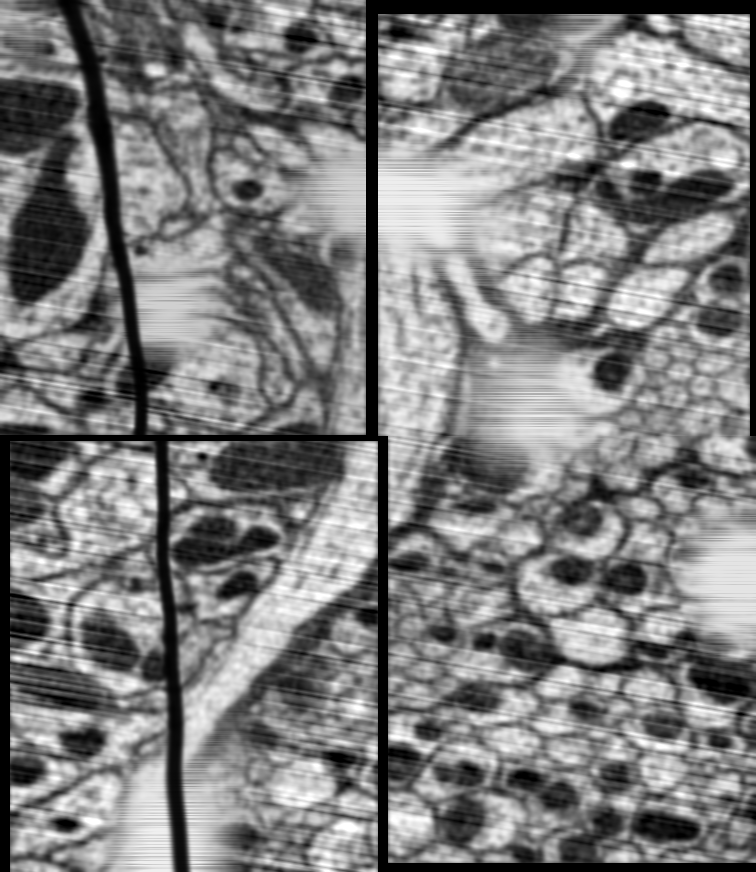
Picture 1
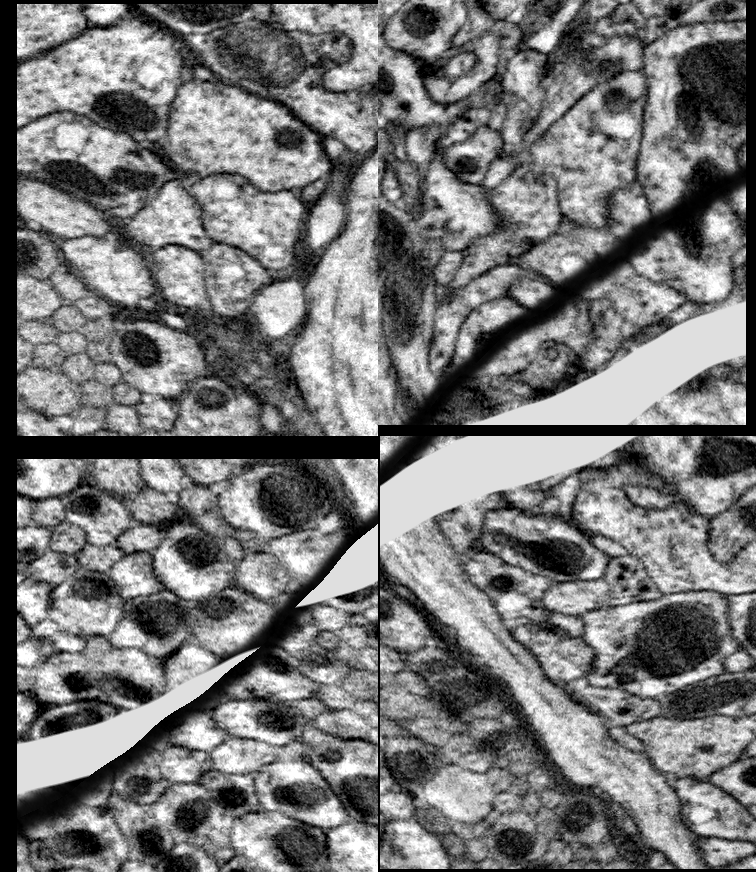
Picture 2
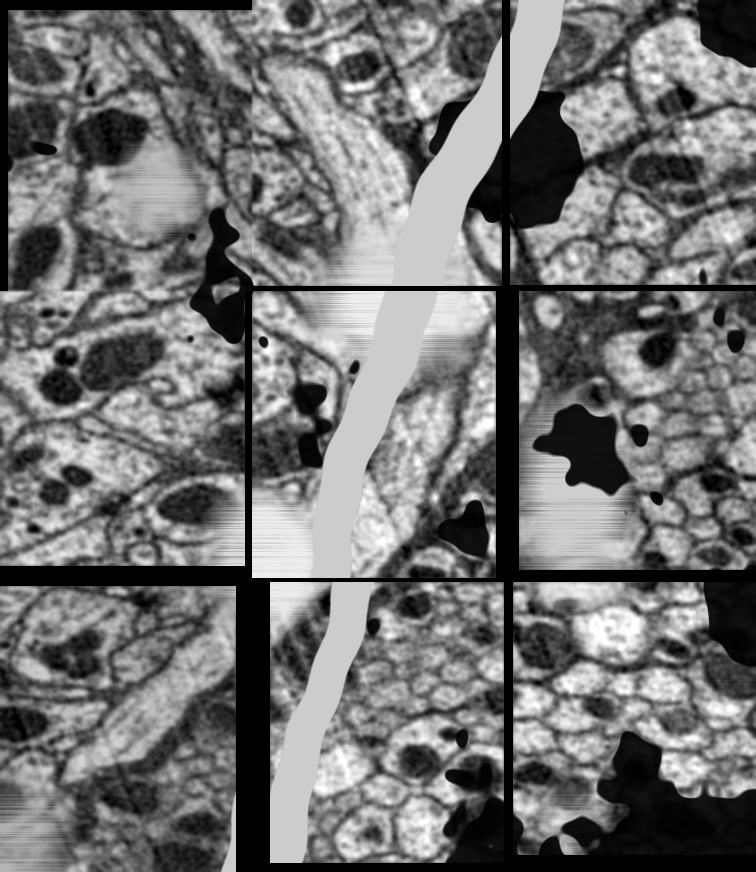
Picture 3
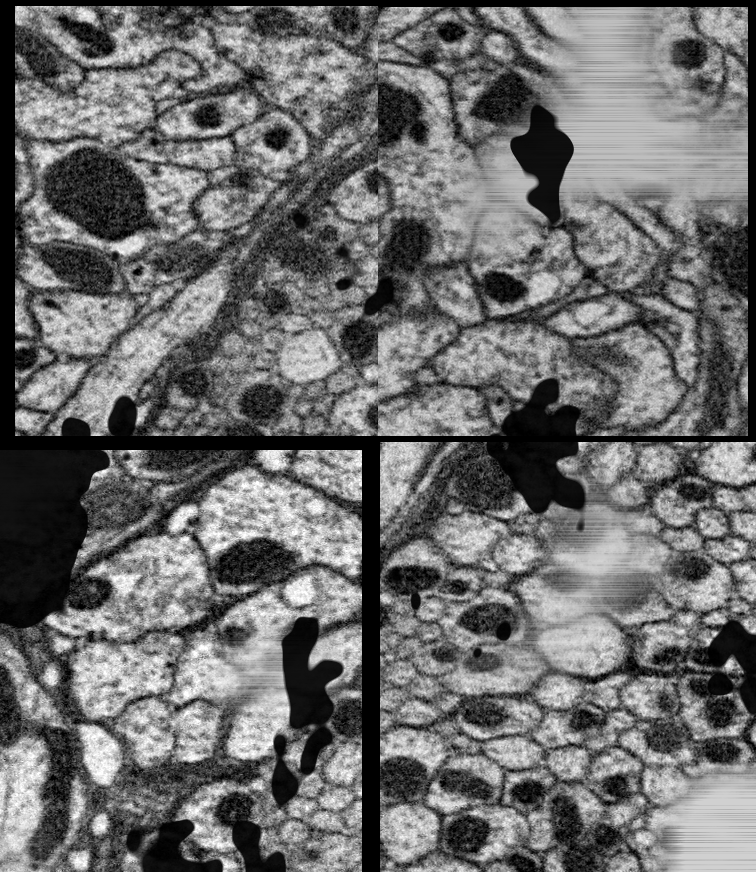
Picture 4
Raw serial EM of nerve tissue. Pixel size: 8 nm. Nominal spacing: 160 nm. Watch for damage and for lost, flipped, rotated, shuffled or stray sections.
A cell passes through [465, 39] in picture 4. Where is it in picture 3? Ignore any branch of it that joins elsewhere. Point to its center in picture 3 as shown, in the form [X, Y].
[62, 41]

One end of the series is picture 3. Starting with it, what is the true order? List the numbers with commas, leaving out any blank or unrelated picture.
3, 1, 2, 4

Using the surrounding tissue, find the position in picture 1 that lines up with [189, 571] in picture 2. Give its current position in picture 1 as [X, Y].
[594, 536]

